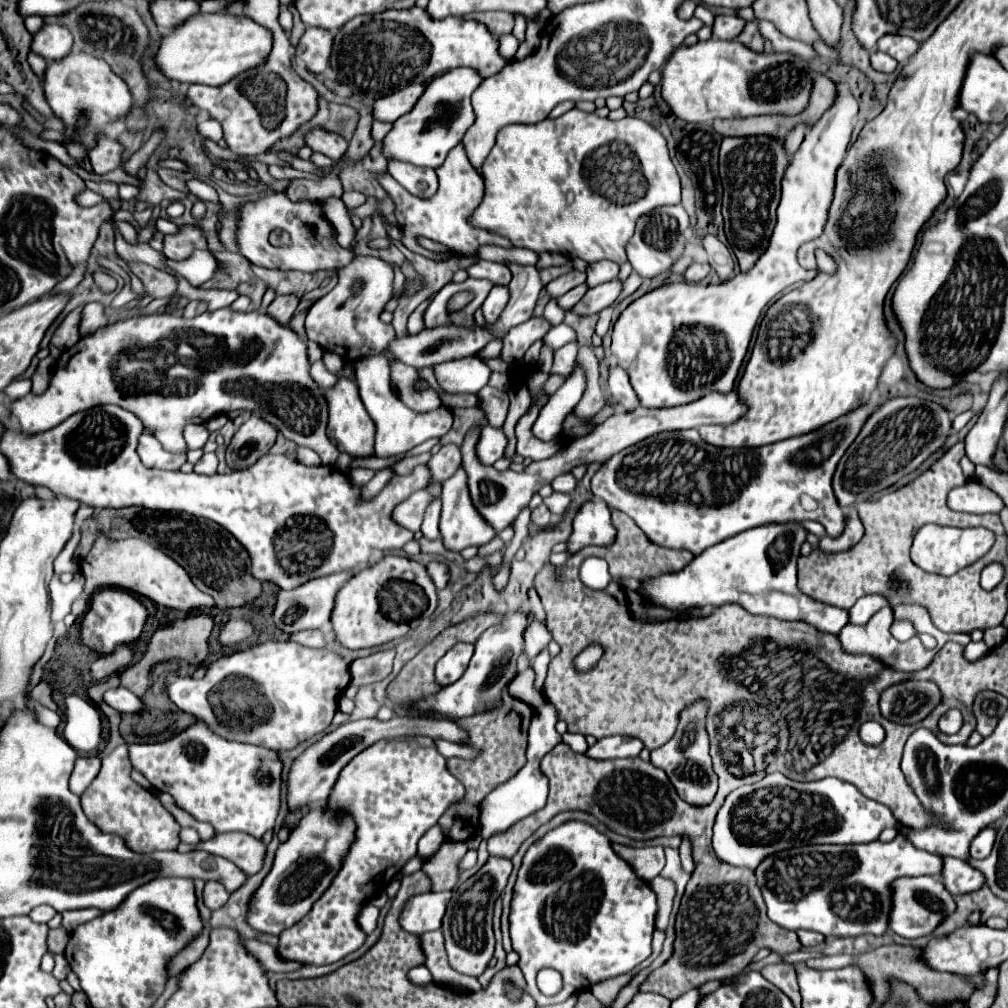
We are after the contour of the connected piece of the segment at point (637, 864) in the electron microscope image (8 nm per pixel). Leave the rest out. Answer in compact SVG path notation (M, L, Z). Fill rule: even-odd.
M613 844L613 850L637 872L641 880L651 880L661 874L665 866L665 854L661 846L655 848L631 848L631 846L621 846Z

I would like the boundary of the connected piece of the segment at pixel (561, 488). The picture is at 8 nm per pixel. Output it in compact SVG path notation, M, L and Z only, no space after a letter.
M569 472L569 474L561 474L561 476L557 476L555 480L553 480L553 490L557 490L557 492L573 492L575 490L575 484L577 484L577 480L575 480L575 476Z

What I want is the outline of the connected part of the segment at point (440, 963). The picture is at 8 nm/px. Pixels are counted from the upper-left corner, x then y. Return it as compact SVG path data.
M442 930L426 932L420 936L421 950L425 954L425 966L429 968L429 972L433 974L433 980L437 980L437 984L445 984L445 982L455 982L465 986L467 990L475 992L479 990L479 982L477 978L471 976L461 976L459 972L453 972L453 968L449 968L447 962L447 954L445 954L445 941Z

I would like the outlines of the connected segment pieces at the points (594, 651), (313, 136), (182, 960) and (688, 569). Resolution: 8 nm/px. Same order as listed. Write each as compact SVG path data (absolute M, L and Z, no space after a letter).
M589 644L589 648L585 648L575 660L573 660L573 664L575 664L575 668L579 668L579 672L589 672L597 662L599 662L599 658L601 658L601 652L603 648L599 646L599 644Z
M315 128L313 132L307 134L307 144L313 152L321 152L325 156L329 156L331 160L339 160L345 150L347 150L347 142L343 140L343 136L327 132L323 128Z
M205 924L203 926L203 930L201 930L201 934L197 936L197 940L191 940L181 952L177 952L175 956L173 956L173 960L167 964L169 966L169 978L173 978L175 974L179 974L185 966L189 966L189 964L193 964L193 962L197 962L199 958L201 958L201 954L205 952L205 948L207 948L207 944L209 944L209 924Z
M769 524L769 528L753 528L745 530L733 538L727 538L719 542L717 546L705 548L699 556L695 556L683 570L661 574L657 578L645 578L641 580L641 592L647 602L653 606L661 606L673 612L687 612L691 608L703 608L703 606L723 606L727 602L741 604L747 612L773 616L781 620L801 620L807 624L813 624L815 628L831 634L839 634L841 628L849 622L849 612L841 610L837 606L829 606L823 602L815 602L797 588L797 556L799 546L805 542L807 530L803 524Z

